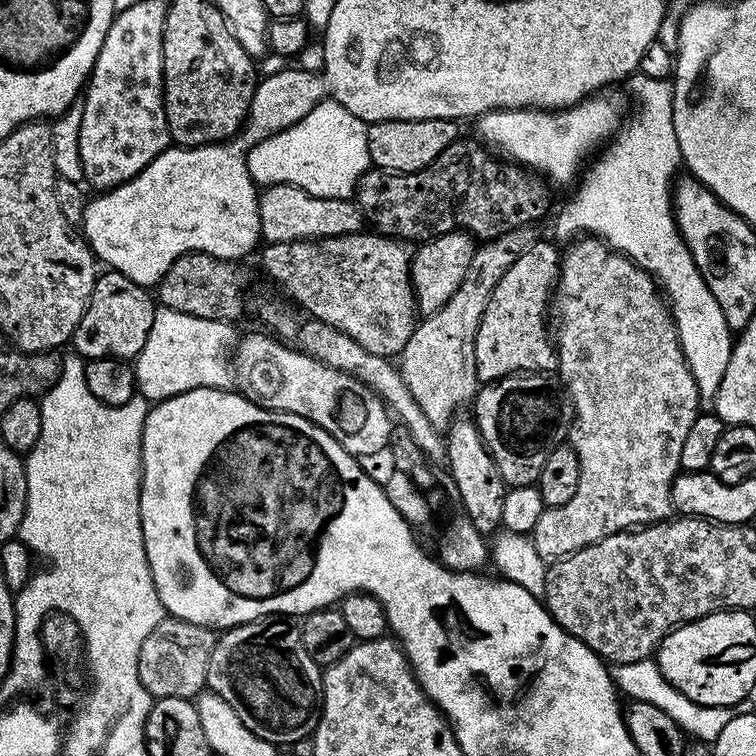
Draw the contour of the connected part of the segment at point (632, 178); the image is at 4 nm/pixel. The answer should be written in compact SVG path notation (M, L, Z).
M636 72L628 78L626 87L637 101L636 112L629 120L627 117L623 121L616 135L603 145L599 155L587 165L586 171L575 185L576 193L565 202L564 209L556 216L556 232L560 236L572 236L571 238L580 238L587 234L589 237L602 240L611 251L619 252L621 256L633 260L639 268L654 277L666 297L684 351L684 361L694 374L700 399L712 402L715 401L718 386L722 386L722 374L726 374L726 366L730 362L734 333L729 328L726 318L722 318L722 309L718 307L714 294L710 294L710 286L706 286L678 230L676 214L672 210L674 181L682 168L678 134L674 130L672 86L668 80L647 78Z

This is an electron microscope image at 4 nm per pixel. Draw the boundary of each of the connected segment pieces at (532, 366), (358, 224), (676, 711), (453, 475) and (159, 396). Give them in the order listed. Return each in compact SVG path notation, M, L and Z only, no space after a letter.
M538 238L536 241L532 243L531 248L527 248L522 255L518 258L518 262L514 262L514 266L510 266L510 270L506 270L506 274L502 274L502 282L498 282L498 286L494 286L494 294L490 294L490 302L486 306L486 314L482 314L482 322L478 326L478 338L476 339L476 345L474 346L474 358L476 359L476 378L477 381L480 382L491 382L494 380L501 380L502 378L506 378L507 376L515 376L517 374L552 374L557 371L558 368L558 349L554 343L553 337L550 335L550 328L548 332L548 324L544 321L544 303L551 301L554 296L554 289L556 287L557 279L560 275L560 261L562 259L561 249L556 249L554 245L551 244L550 241L544 240L544 238Z
M269 184L259 193L259 198L260 235L270 244L349 236L361 231L366 224L351 199L318 198L293 184Z
M655 659L626 662L615 667L611 673L613 684L625 697L628 695L629 701L641 700L642 702L650 702L650 706L658 706L658 710L670 714L670 718L674 718L676 725L697 741L711 742L716 740L718 734L722 734L726 722L730 722L730 718L734 714L732 708L702 706L691 700L686 694L679 692L673 684L666 682L666 678L660 672L660 667L656 665Z
M457 418L446 429L446 469L451 483L456 484L456 492L460 495L460 504L464 507L467 523L474 526L480 535L488 538L501 531L502 498L506 485L502 474L498 474L498 466L476 428L475 419Z
M157 307L146 346L142 346L134 361L139 395L150 402L159 402L195 388L231 389L234 369L230 353L238 343L238 332L232 328L235 327L227 320L198 318L182 310Z

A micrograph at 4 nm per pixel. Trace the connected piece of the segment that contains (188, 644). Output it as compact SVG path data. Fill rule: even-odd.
M166 618L150 630L142 650L138 654L138 678L153 698L186 698L192 700L205 691L210 670L210 658L214 654L217 633L194 622Z

